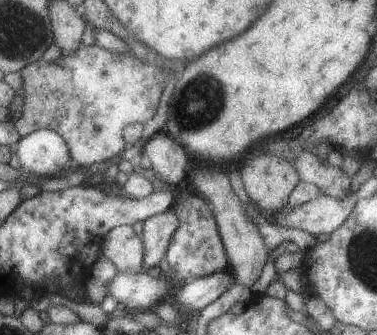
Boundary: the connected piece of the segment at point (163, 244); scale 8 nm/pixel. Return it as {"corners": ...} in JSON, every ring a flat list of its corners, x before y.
{"corners":[[173,210,159,213,143,221,144,268,155,268,166,257,174,232,180,222]]}

